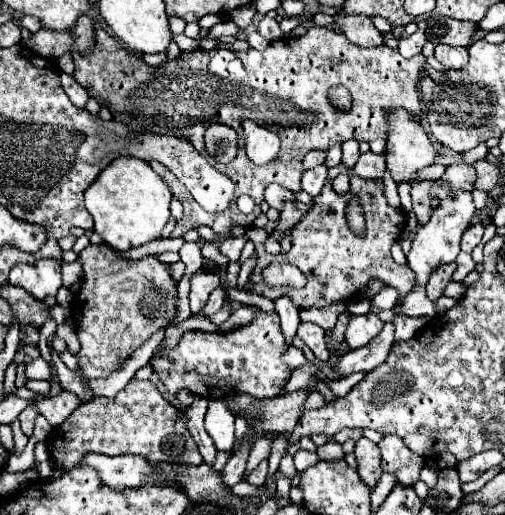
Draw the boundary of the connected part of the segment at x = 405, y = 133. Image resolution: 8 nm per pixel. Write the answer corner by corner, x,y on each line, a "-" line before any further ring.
390,109
388,129
388,155
386,165
396,183
412,183
418,173
434,165
440,155
428,139
422,125
414,123
404,109

